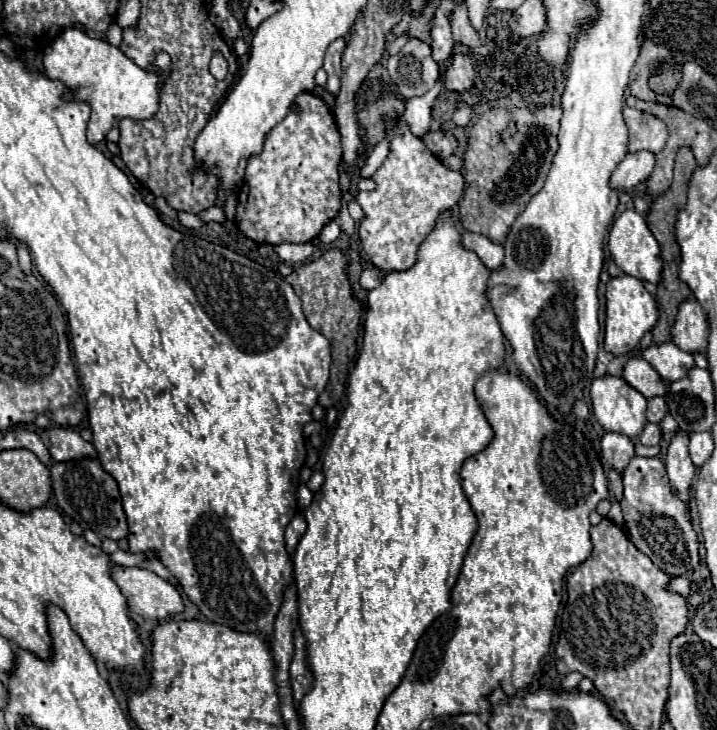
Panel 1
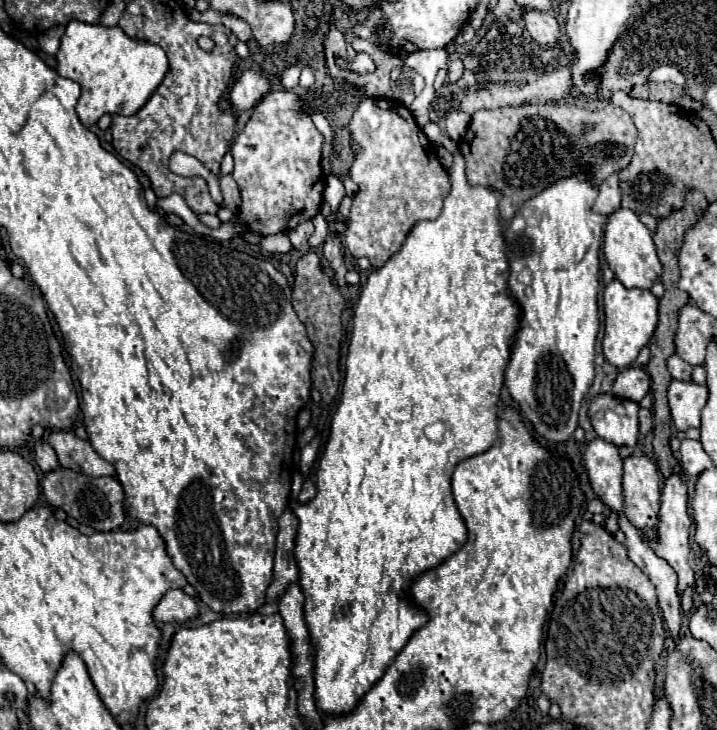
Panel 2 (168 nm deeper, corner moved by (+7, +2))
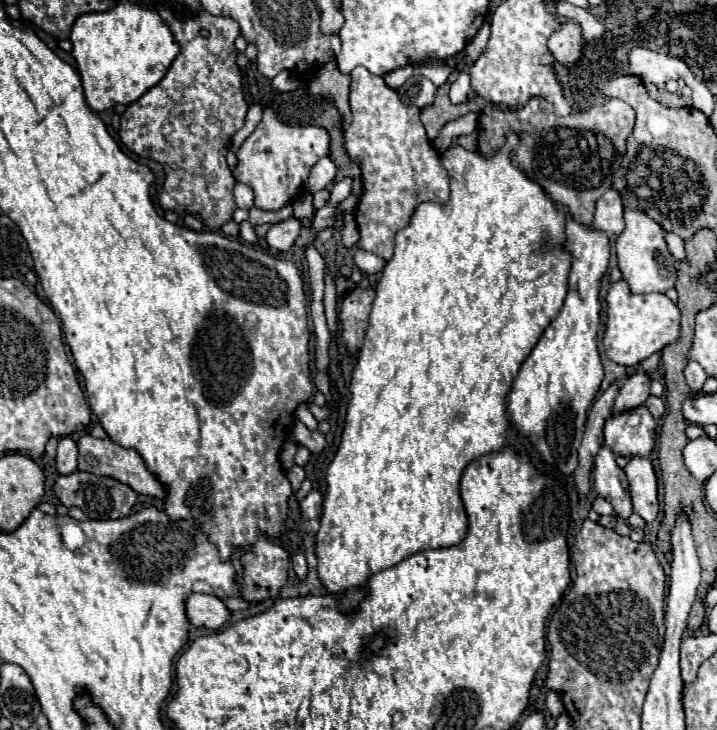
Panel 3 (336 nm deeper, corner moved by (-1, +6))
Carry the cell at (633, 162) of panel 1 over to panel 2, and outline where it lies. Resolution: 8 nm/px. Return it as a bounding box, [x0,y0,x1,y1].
[593,175,621,217]

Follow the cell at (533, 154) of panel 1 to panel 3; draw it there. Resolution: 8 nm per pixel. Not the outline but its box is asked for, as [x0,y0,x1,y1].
[479,97,635,225]

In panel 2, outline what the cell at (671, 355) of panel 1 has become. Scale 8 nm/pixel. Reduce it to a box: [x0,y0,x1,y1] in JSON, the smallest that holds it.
[667,355,691,381]

